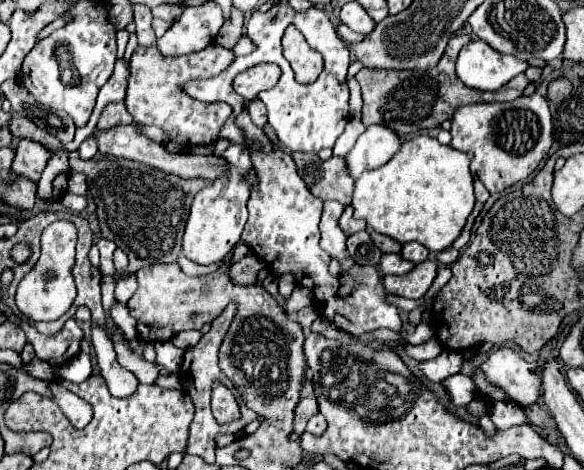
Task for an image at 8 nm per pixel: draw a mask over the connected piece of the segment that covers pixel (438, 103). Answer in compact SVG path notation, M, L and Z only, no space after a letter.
M456 35L450 39L438 67L434 71L426 73L412 73L412 71L374 71L374 69L360 69L356 75L356 81L360 83L362 89L362 123L374 125L386 125L392 127L398 135L406 133L416 133L422 129L432 129L438 127L442 121L452 119L454 111L460 109L462 105L470 103L500 103L500 101L512 101L520 97L530 83L526 75L514 77L510 83L506 83L498 91L480 91L464 85L454 71L454 63L458 57L458 51L470 41L468 35Z

